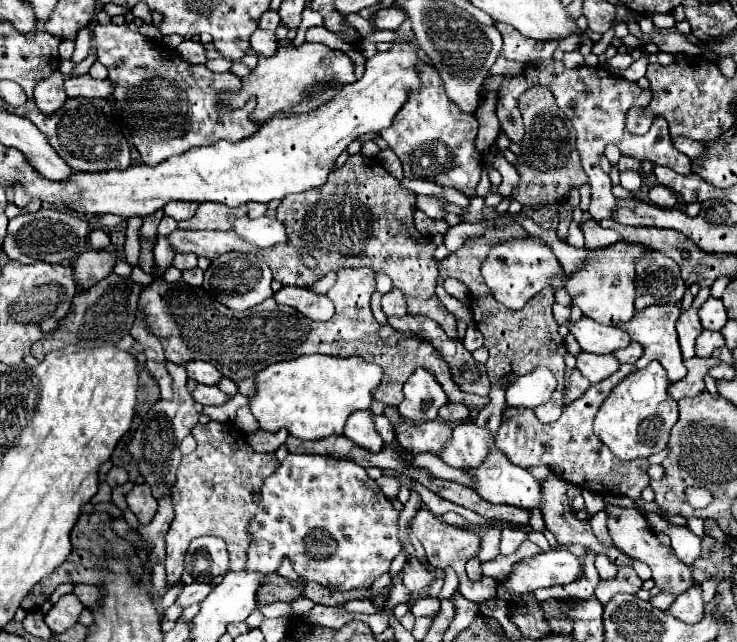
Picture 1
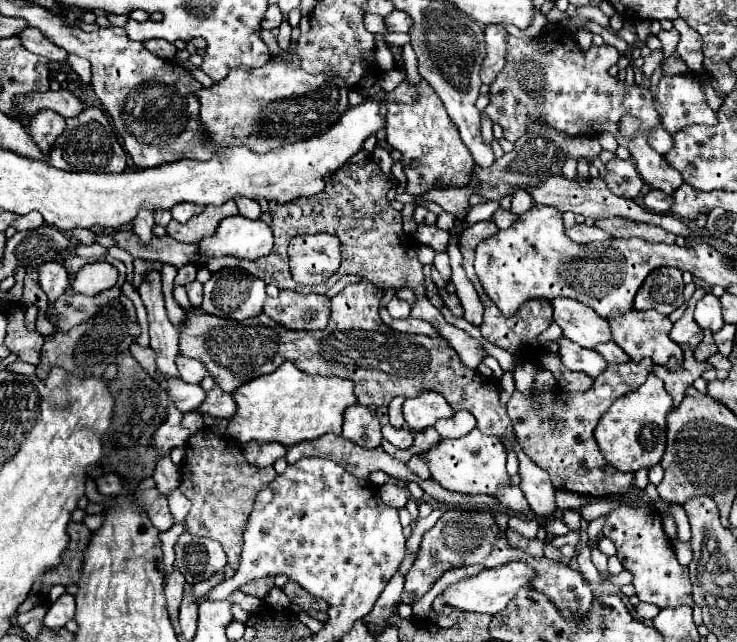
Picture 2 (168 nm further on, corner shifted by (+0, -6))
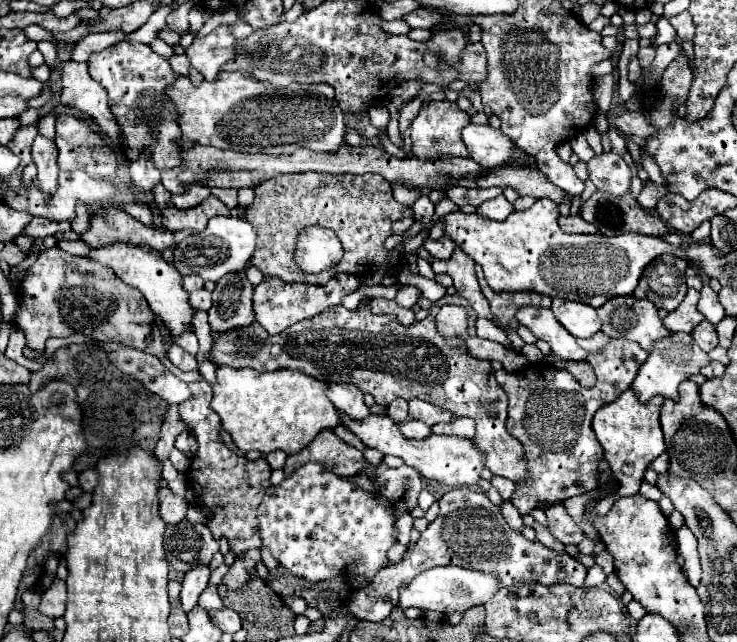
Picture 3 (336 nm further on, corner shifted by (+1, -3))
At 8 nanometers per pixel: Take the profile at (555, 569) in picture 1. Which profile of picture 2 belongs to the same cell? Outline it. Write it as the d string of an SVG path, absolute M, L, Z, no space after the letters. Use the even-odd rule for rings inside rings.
M509 563L503 567L495 567L495 569L483 569L473 577L463 577L461 581L449 585L441 597L443 603L447 607L459 609L459 611L471 611L471 613L487 613L487 615L495 615L497 611L505 609L505 603L509 603L519 587L529 585L533 577L533 569L525 563Z

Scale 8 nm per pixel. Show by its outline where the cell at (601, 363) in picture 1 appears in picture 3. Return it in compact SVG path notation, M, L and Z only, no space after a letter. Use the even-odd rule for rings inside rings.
M520 308L516 314L520 324L530 328L536 338L550 344L552 352L562 360L586 360L588 352L582 350L576 338L562 328L562 324L544 308Z

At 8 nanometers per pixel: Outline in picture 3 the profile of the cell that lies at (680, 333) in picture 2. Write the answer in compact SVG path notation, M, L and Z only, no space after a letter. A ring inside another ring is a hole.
M688 288L684 302L664 318L664 326L670 332L692 332L704 320L704 316L696 310L698 296L700 296L698 290Z

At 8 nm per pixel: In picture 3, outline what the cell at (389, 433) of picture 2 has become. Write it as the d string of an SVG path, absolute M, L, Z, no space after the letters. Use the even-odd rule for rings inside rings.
M408 420L408 422L400 424L400 432L402 432L402 436L406 436L406 438L422 440L424 436L430 434L430 426L426 426L426 424L420 422L420 420Z

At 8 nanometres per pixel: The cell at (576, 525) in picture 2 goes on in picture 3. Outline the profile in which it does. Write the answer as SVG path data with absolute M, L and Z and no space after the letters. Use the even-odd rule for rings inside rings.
M550 504L546 506L546 516L548 516L548 528L550 532L560 540L560 542L570 542L570 544L580 544L586 534L582 528L568 516L566 508L562 504Z

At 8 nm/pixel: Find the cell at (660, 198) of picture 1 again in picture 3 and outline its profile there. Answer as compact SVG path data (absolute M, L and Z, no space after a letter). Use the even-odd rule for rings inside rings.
M648 180L648 182L644 182L644 188L642 188L642 192L640 192L640 196L638 196L636 200L638 200L638 204L640 204L642 208L652 210L652 208L656 208L658 200L660 200L666 192L668 192L666 186L658 186L658 184L652 184L652 182Z

